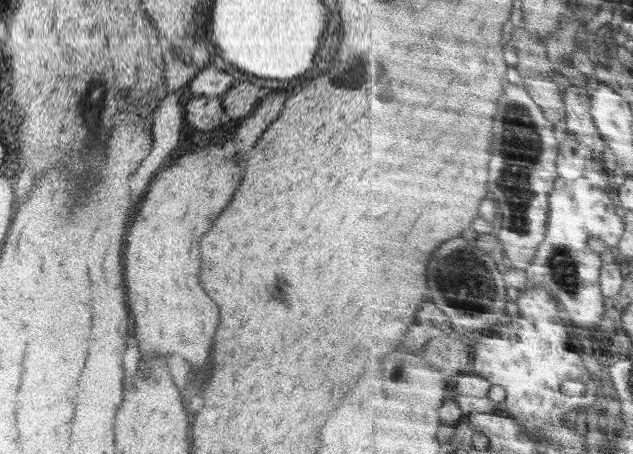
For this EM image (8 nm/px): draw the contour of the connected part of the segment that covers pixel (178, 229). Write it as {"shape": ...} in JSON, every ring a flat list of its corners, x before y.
{"shape":[[213,145,209,151,201,149,183,155,171,167,159,169,144,193,145,201,135,211,135,219,129,219,124,287,126,306,135,317,135,337,143,357,177,353,193,369,207,365,219,309,199,285,199,239,231,201,241,177,239,159,227,157,223,147]]}

